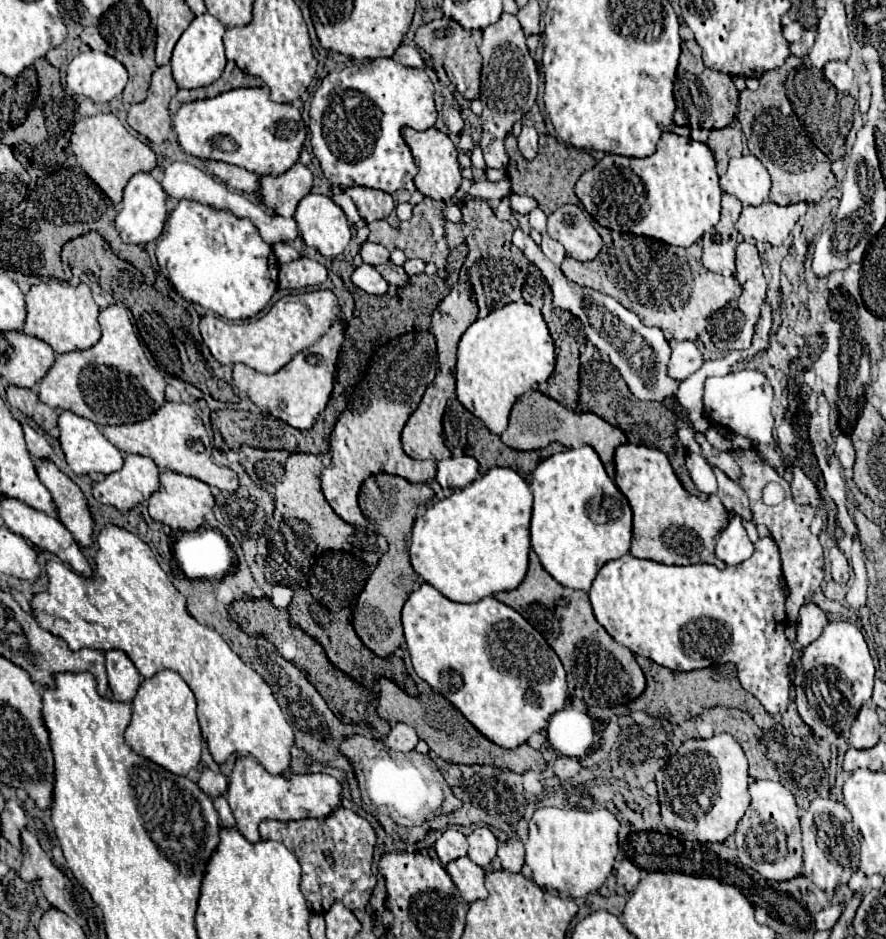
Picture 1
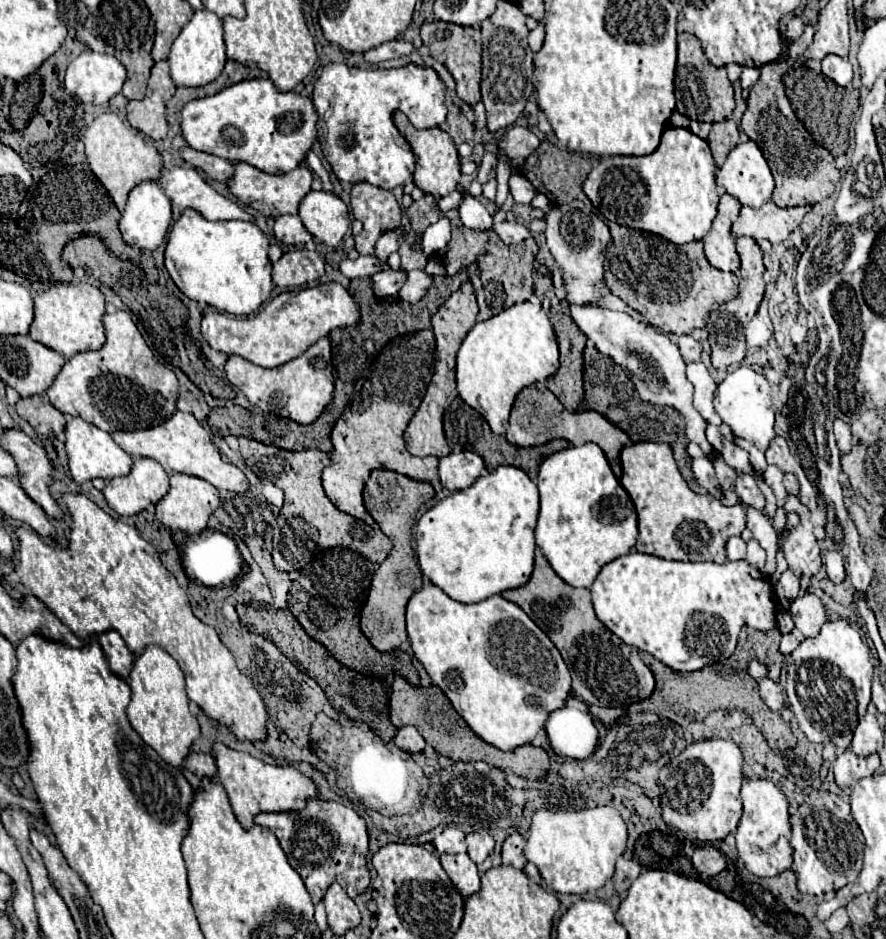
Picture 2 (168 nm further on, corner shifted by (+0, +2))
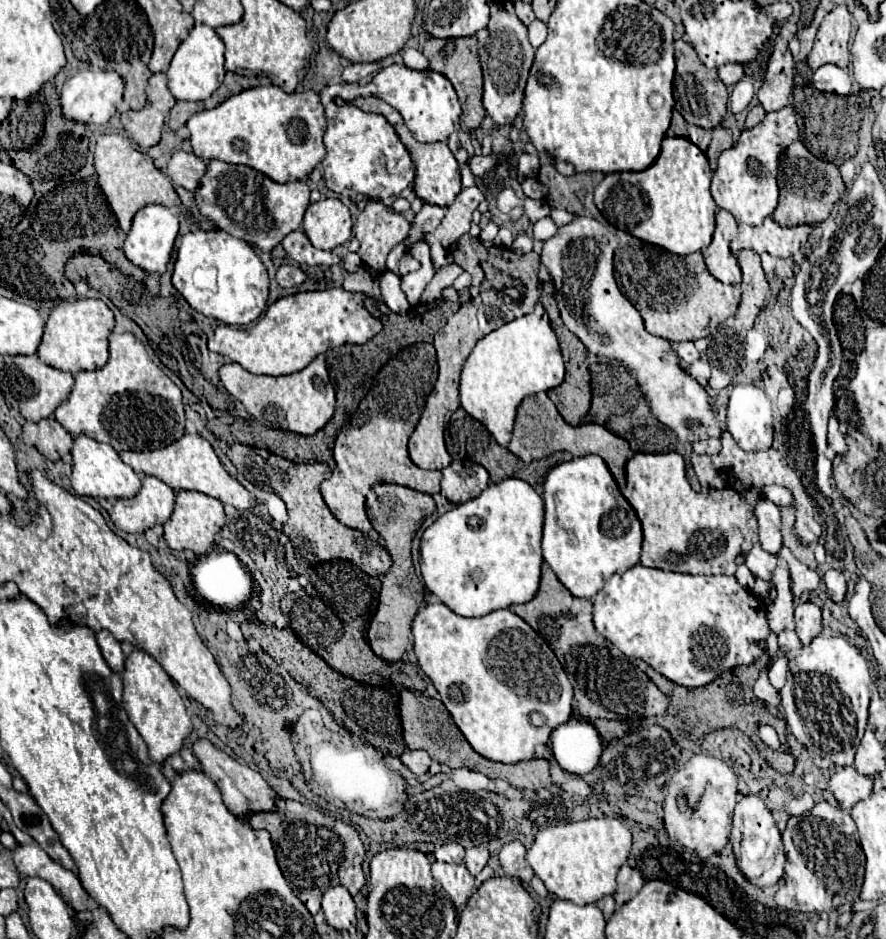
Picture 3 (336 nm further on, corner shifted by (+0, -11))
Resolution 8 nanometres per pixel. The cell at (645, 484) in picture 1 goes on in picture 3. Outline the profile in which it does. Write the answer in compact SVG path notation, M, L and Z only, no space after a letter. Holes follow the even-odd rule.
M727 431L723 433L721 443L723 449L717 455L693 453L691 456L692 467L701 485L699 493L689 487L685 463L679 453L635 453L629 459L627 487L623 495L637 511L643 525L641 565L691 575L735 575L739 557L743 563L745 555L757 543L759 527L753 507L761 499L763 485L771 483L783 485L793 493L793 533L801 545L807 547L821 537L816 503L802 484L800 474L787 465L779 451L769 449L767 453L745 453L737 443L733 443ZM729 469L735 469L737 473L735 487Z

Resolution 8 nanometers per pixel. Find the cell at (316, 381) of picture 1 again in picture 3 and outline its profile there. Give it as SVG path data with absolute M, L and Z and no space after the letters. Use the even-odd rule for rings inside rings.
M323 355L315 357L305 369L301 369L297 373L291 373L291 375L281 375L281 377L253 375L253 373L245 371L239 363L225 363L219 369L219 379L221 379L223 387L235 399L239 399L243 403L243 407L247 409L247 413L251 413L261 425L265 425L269 429L285 429L285 431L293 431L293 433L299 433L299 435L313 435L321 427L325 427L325 423L333 417L333 411L335 411L335 389L331 387Z

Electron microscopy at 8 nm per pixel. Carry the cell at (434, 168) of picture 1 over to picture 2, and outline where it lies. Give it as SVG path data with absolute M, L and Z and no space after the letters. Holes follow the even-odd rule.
M395 112L393 114L395 126L399 128L399 132L405 136L405 140L411 144L413 154L417 156L417 168L413 173L414 183L425 192L425 194L433 194L435 198L447 196L449 192L457 190L459 178L461 178L461 170L459 170L459 154L457 154L457 146L451 140L451 136L441 130L441 128L429 128L429 130L417 130L403 112Z

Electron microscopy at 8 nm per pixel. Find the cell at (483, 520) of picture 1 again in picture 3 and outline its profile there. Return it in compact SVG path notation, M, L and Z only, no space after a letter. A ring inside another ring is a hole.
M517 477L489 485L479 497L457 505L429 525L421 537L421 573L427 589L461 617L483 617L495 609L527 603L539 589L541 575L541 531L543 499L535 489Z

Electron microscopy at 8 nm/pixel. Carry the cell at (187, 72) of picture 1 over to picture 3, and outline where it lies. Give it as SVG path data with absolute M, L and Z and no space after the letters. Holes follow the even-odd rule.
M197 23L189 37L179 45L169 69L167 69L167 79L169 79L169 91L175 99L179 101L205 101L213 95L213 91L223 83L225 77L225 59L223 59L225 45L221 43L219 35L215 29Z

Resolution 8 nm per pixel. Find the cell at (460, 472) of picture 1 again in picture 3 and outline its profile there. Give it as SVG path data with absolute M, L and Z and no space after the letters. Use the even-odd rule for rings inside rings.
M469 459L461 463L453 463L443 469L441 495L451 503L465 503L475 499L489 485L489 473L483 465L473 463Z

